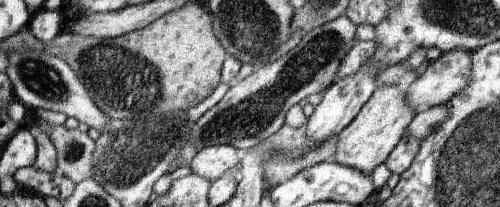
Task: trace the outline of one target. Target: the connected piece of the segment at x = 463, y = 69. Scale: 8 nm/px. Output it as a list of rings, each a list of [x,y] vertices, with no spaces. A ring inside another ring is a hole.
[[[463,49],[446,52],[437,61],[431,62],[427,71],[415,82],[404,87],[405,99],[413,113],[445,104],[455,93],[472,83],[471,55]]]

